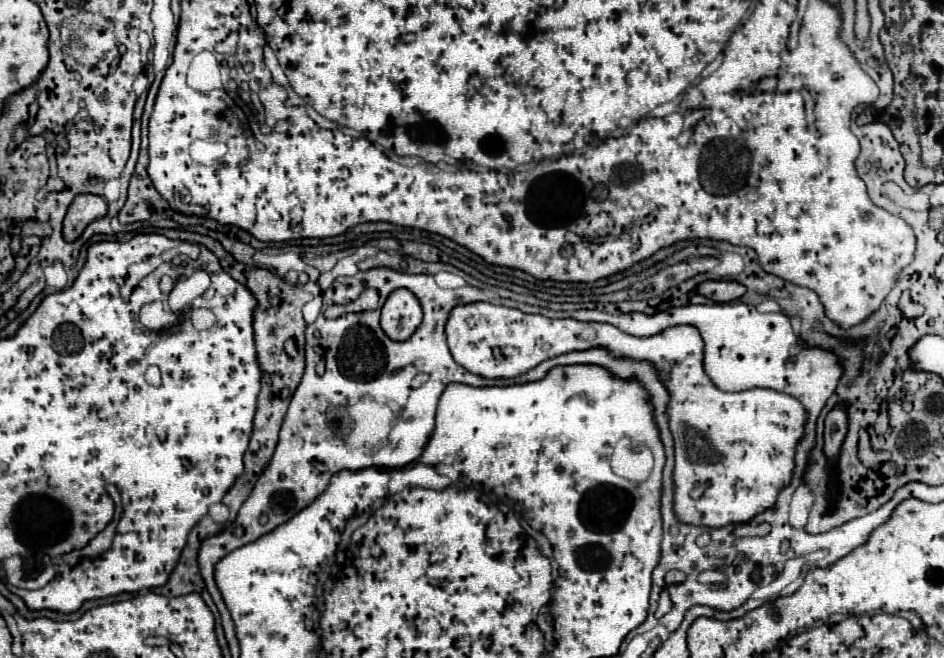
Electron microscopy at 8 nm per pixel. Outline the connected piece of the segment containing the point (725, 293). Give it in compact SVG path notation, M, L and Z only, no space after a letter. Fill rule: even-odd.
M703 282L697 286L697 292L711 298L713 302L729 302L745 294L745 286L737 282Z

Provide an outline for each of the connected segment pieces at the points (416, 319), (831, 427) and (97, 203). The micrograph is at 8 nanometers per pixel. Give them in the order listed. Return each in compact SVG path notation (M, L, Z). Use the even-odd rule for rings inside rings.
M399 288L387 298L383 306L381 326L391 340L407 340L419 326L421 318L423 312L417 298L409 290Z
M837 406L825 418L825 454L833 460L839 454L839 446L847 434L847 414L843 406Z
M81 194L77 196L63 220L63 238L67 242L75 242L83 230L93 222L107 214L107 202L95 194Z

